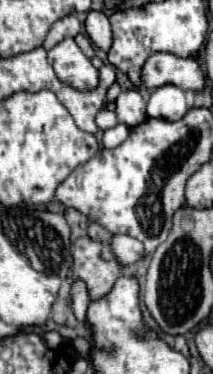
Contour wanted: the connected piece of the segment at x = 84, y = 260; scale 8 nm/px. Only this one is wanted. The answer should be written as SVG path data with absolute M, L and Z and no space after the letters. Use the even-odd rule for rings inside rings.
M79 237L75 241L71 273L71 281L81 279L87 285L91 301L105 297L121 275L109 245L91 237Z

